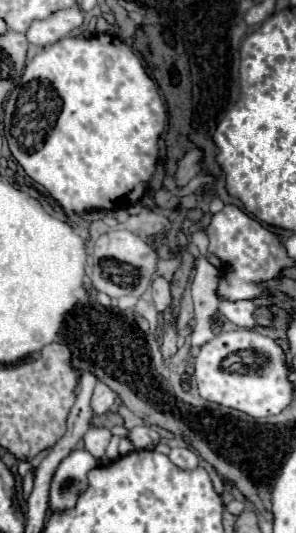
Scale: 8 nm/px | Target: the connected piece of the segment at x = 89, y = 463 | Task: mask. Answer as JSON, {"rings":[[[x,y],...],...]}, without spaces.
{"rings":[[[76,449],[62,459],[50,483],[50,511],[72,509],[88,487],[88,471],[96,465],[98,461],[86,449]]]}

